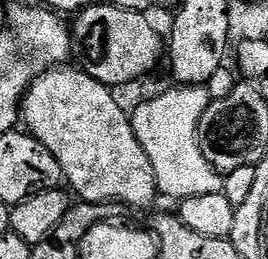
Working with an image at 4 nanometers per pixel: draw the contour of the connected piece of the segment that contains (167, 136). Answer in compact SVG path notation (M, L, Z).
M206 85L174 87L148 102L143 102L130 115L131 127L135 129L137 140L141 140L141 148L145 148L145 156L149 156L149 164L153 164L155 188L160 195L174 200L192 198L193 196L209 196L223 193L224 175L205 160L199 143L199 121L209 108L213 99L209 96Z

